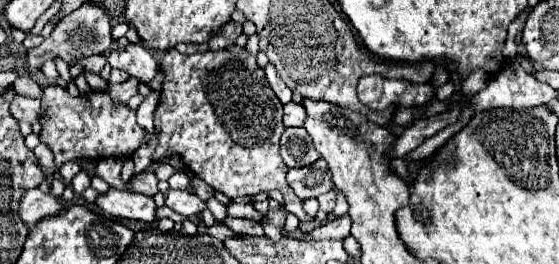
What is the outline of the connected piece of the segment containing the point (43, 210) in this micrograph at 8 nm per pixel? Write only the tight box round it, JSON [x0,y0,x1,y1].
[19,189,63,227]

